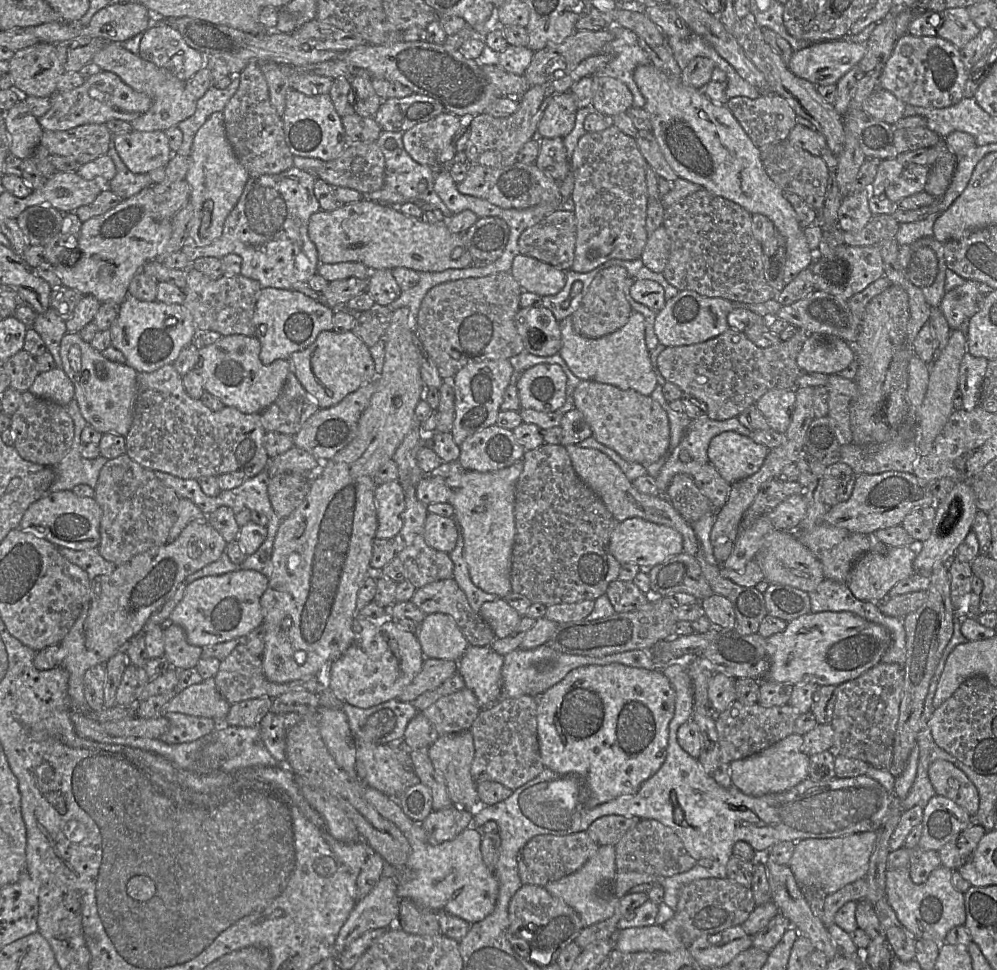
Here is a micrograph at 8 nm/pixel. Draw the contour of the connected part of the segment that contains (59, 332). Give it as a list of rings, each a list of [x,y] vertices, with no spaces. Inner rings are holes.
[[[52,307],[46,312],[38,313],[32,328],[43,339],[47,351],[54,358],[57,368],[62,368],[60,357],[60,345],[63,336],[67,333],[66,321],[64,321]]]

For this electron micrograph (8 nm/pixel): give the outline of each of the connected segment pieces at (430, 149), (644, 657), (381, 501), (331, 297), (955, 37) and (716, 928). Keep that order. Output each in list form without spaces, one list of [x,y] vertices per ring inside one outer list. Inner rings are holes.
[[[445,111],[406,130],[403,133],[403,145],[417,163],[439,171],[457,153],[452,140],[460,128],[459,117]]]
[[[547,644],[540,645],[531,650],[517,648],[504,656],[504,663],[501,671],[502,692],[500,700],[520,696],[539,697],[563,680],[568,673],[576,668],[586,665],[607,665],[611,663],[620,663],[630,667],[648,670],[660,669],[663,671],[664,667],[666,667],[657,666],[645,650],[630,650],[603,657],[592,657],[564,654],[553,650]]]
[[[398,480],[388,481],[376,486],[374,496],[378,522],[375,538],[394,539],[403,525],[403,487]]]
[[[350,277],[343,280],[335,280],[329,282],[328,286],[319,293],[324,297],[323,304],[333,308],[334,312],[352,311],[348,310],[345,304],[355,296],[367,292],[368,283],[368,278]]]
[[[966,7],[949,8],[941,12],[937,36],[951,42],[958,49],[975,38],[980,31]]]
[[[704,878],[694,880],[679,890],[674,918],[680,926],[680,939],[688,947],[697,938],[742,925],[755,907],[751,888],[729,878]]]

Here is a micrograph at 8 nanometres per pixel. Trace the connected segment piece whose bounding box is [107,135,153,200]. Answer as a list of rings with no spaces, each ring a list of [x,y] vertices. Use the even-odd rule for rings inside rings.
[[[114,135],[111,136],[107,155],[112,159],[116,168],[116,174],[108,183],[108,189],[122,200],[136,195],[153,184],[148,173],[135,174],[127,168],[115,149]]]

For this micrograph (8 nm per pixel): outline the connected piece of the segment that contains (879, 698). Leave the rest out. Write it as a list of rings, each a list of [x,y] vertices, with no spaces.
[[[880,662],[859,677],[837,686],[831,721],[834,729],[831,751],[835,755],[860,759],[878,769],[890,769],[904,677],[905,664]]]

